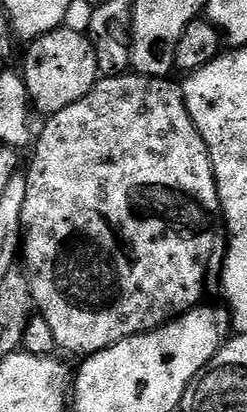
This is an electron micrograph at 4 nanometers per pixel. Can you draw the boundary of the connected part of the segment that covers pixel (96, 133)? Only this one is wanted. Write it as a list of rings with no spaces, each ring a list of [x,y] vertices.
[[[130,72],[128,75],[120,77],[102,76],[94,85],[92,91],[83,99],[79,99],[75,103],[71,103],[71,107],[63,107],[63,111],[52,114],[48,118],[49,121],[41,129],[35,137],[35,144],[32,146],[33,162],[27,168],[27,203],[23,203],[21,208],[21,227],[23,230],[23,265],[27,270],[29,285],[33,289],[33,303],[36,312],[41,313],[41,317],[45,320],[45,325],[49,328],[49,333],[53,336],[53,341],[61,349],[66,349],[69,353],[81,353],[80,355],[88,355],[98,353],[107,347],[111,347],[120,341],[126,341],[128,337],[138,337],[140,333],[150,333],[151,330],[159,328],[161,325],[167,324],[169,321],[181,317],[185,313],[190,313],[192,309],[198,308],[202,304],[201,296],[205,293],[205,276],[209,273],[209,260],[213,257],[213,252],[218,252],[219,241],[217,245],[217,229],[219,233],[219,222],[221,216],[221,200],[217,194],[217,184],[215,183],[215,175],[213,174],[213,164],[209,158],[209,148],[207,143],[203,143],[203,139],[199,135],[199,131],[195,127],[195,123],[191,119],[191,115],[185,106],[185,96],[181,93],[180,84],[174,83],[172,80],[164,77],[142,77],[140,73]]]

